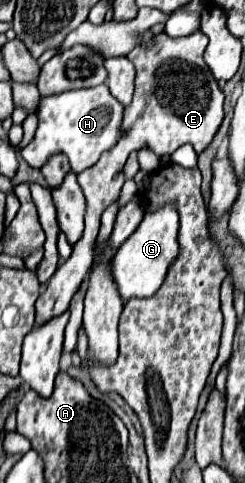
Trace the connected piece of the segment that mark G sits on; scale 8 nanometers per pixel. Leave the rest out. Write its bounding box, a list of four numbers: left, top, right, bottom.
[109,205,179,301]

